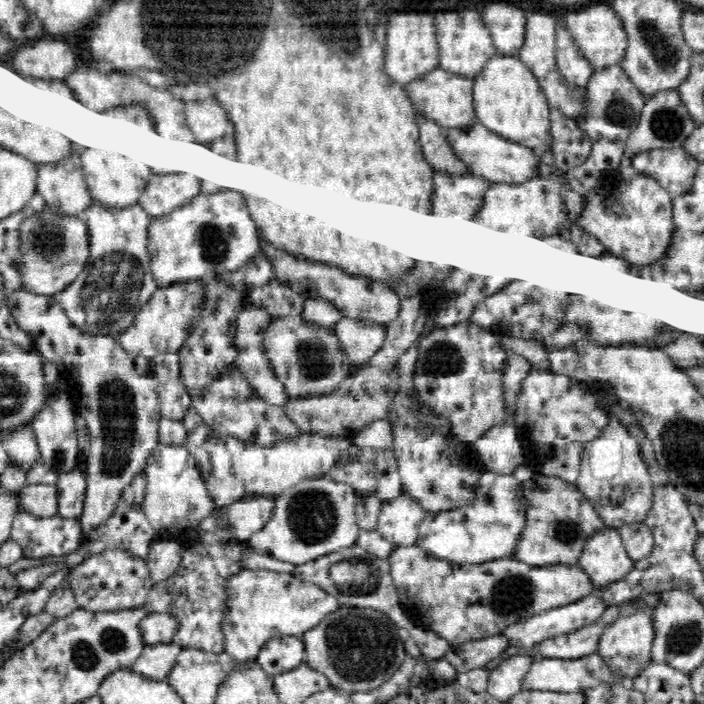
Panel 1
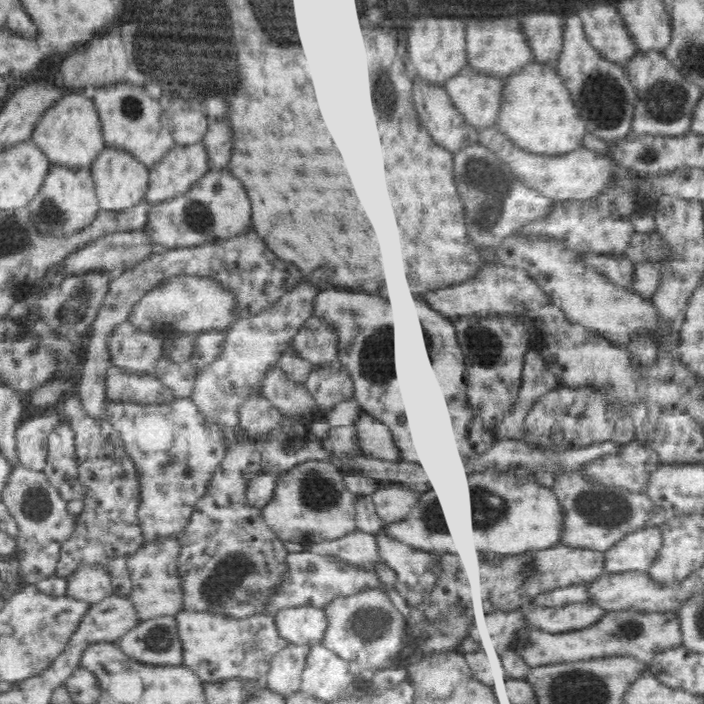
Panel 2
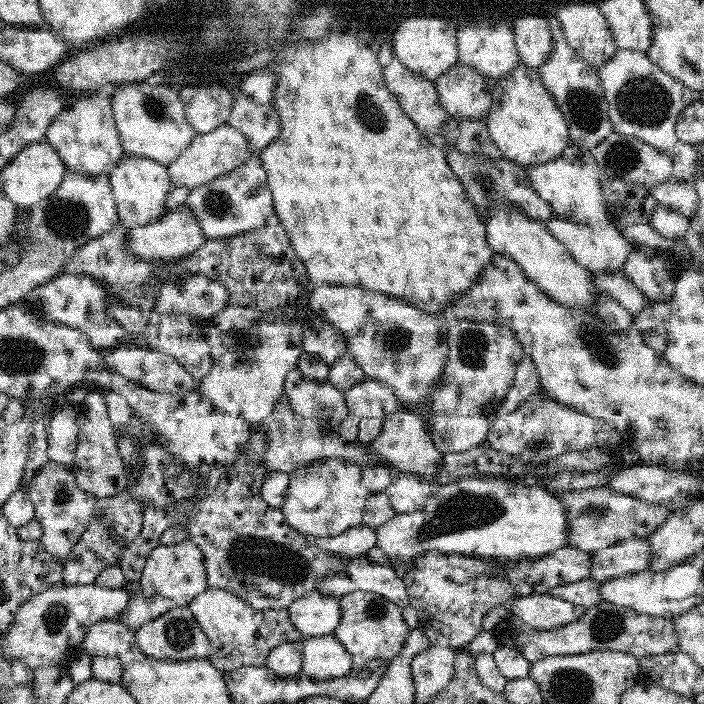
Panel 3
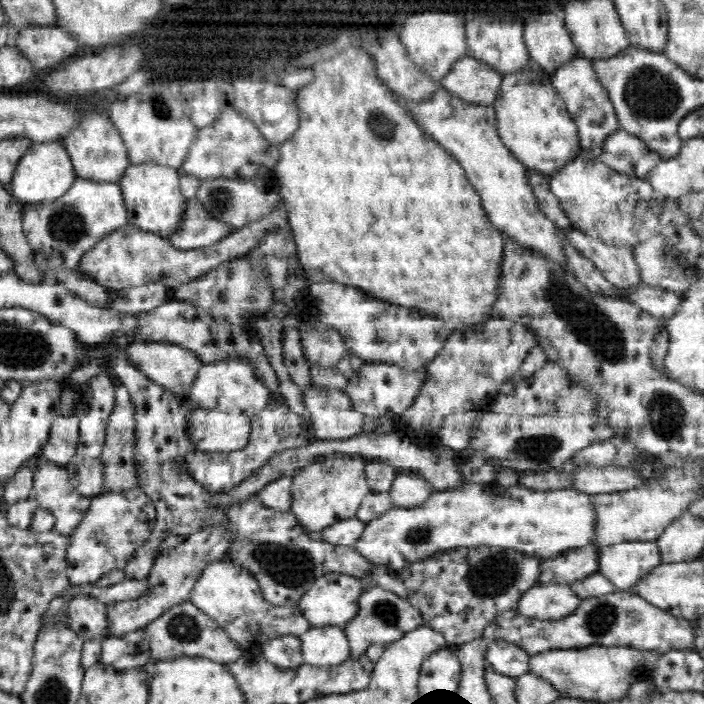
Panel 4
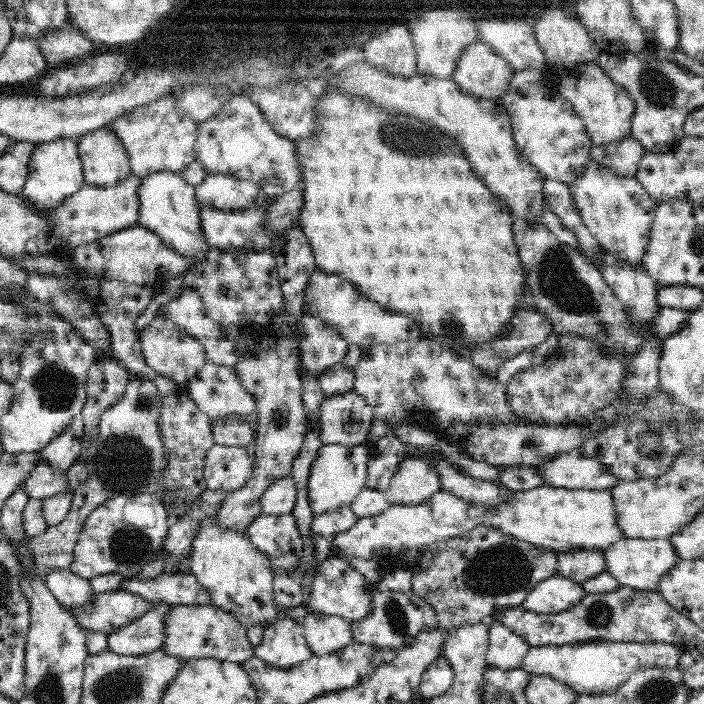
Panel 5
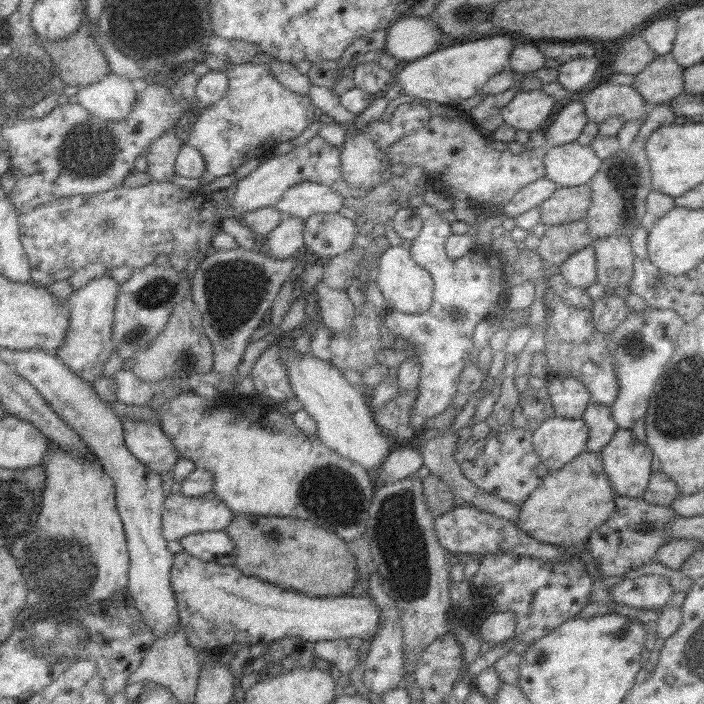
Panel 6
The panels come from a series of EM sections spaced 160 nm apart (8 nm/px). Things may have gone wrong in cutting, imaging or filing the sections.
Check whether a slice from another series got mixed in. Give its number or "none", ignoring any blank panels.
6

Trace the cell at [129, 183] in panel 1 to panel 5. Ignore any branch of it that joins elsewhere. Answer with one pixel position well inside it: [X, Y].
[168, 205]

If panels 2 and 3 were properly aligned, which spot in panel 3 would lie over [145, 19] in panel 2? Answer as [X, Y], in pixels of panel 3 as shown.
[157, 16]

